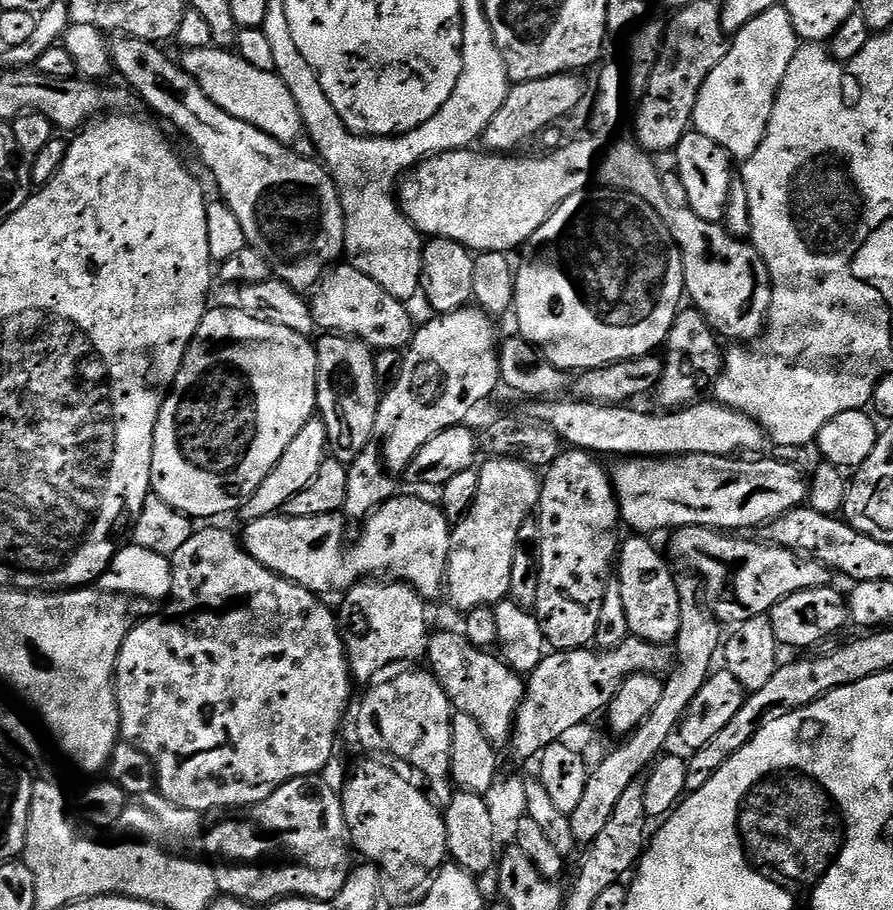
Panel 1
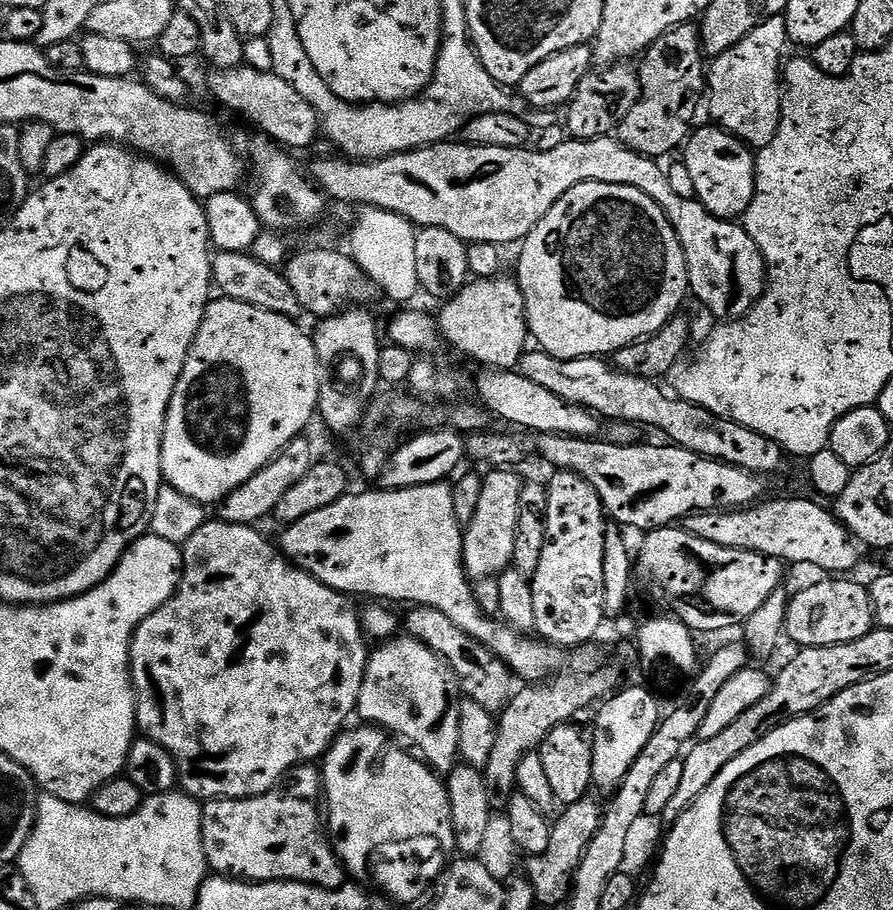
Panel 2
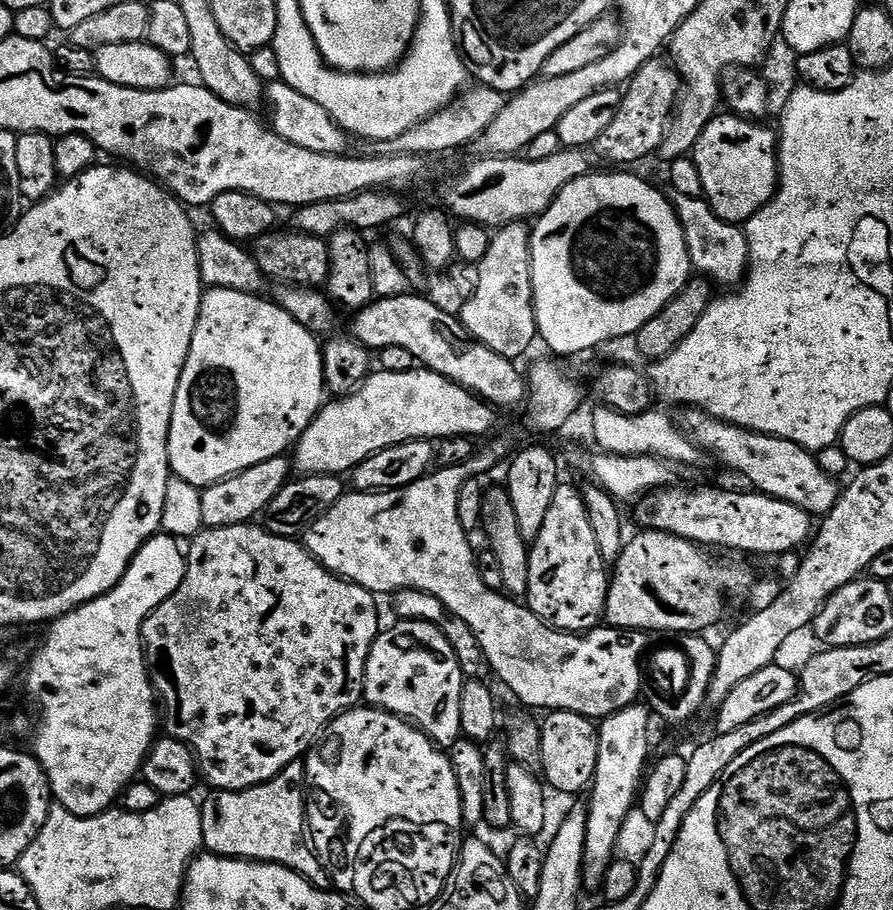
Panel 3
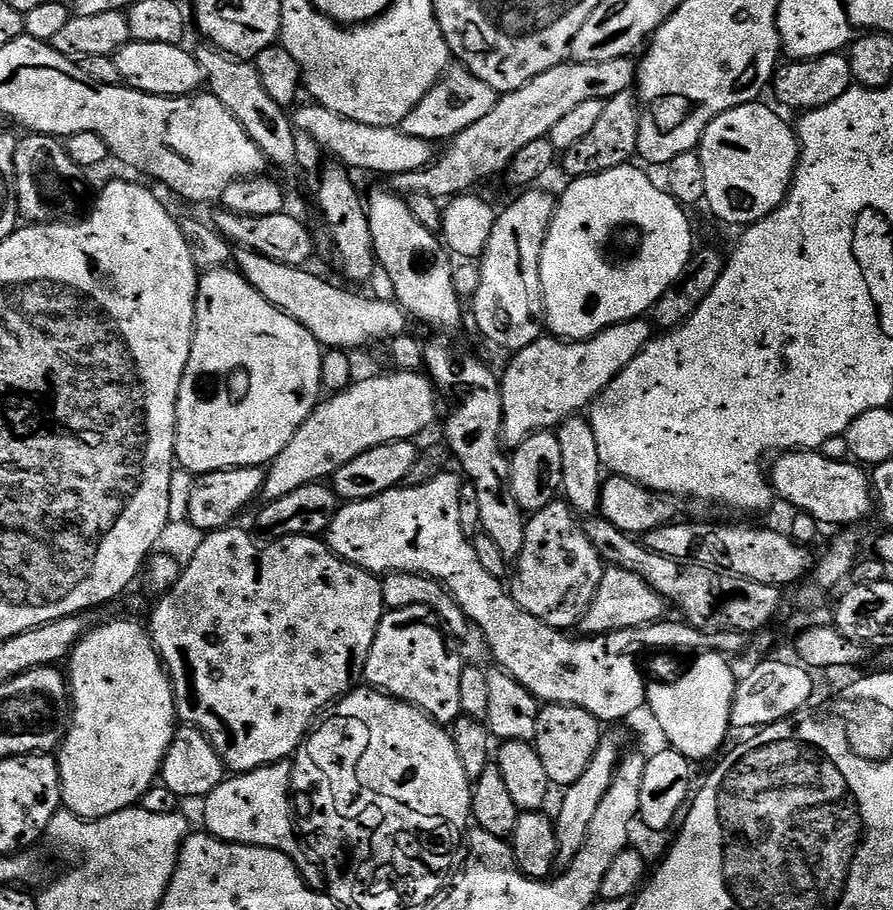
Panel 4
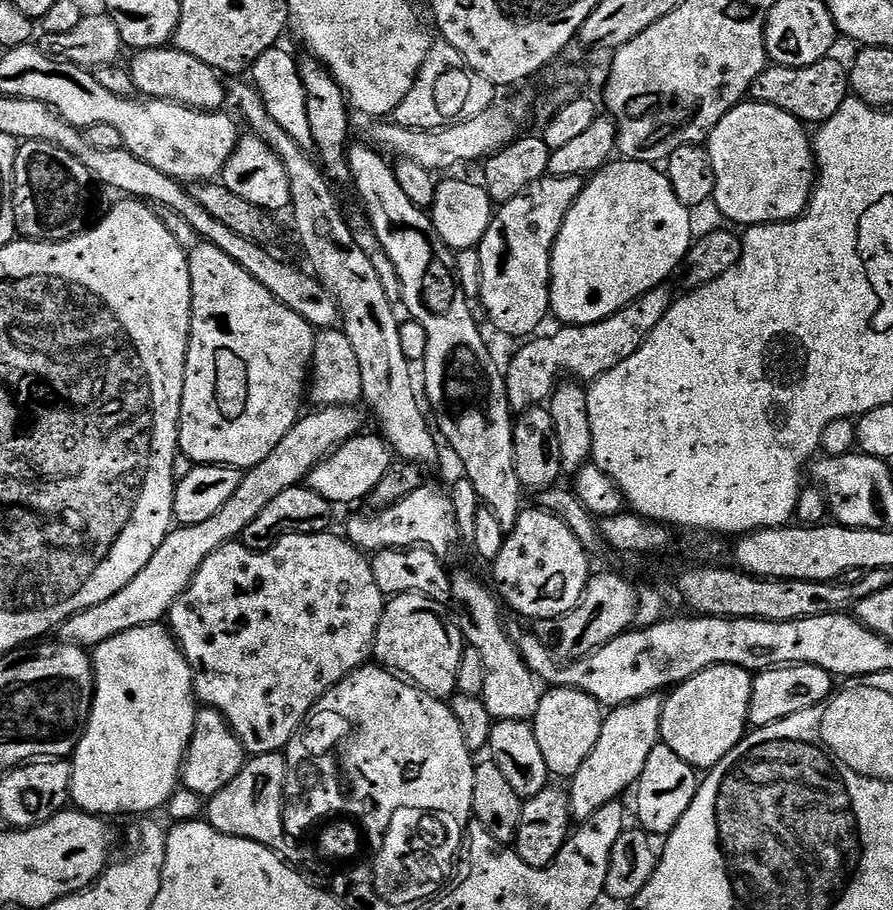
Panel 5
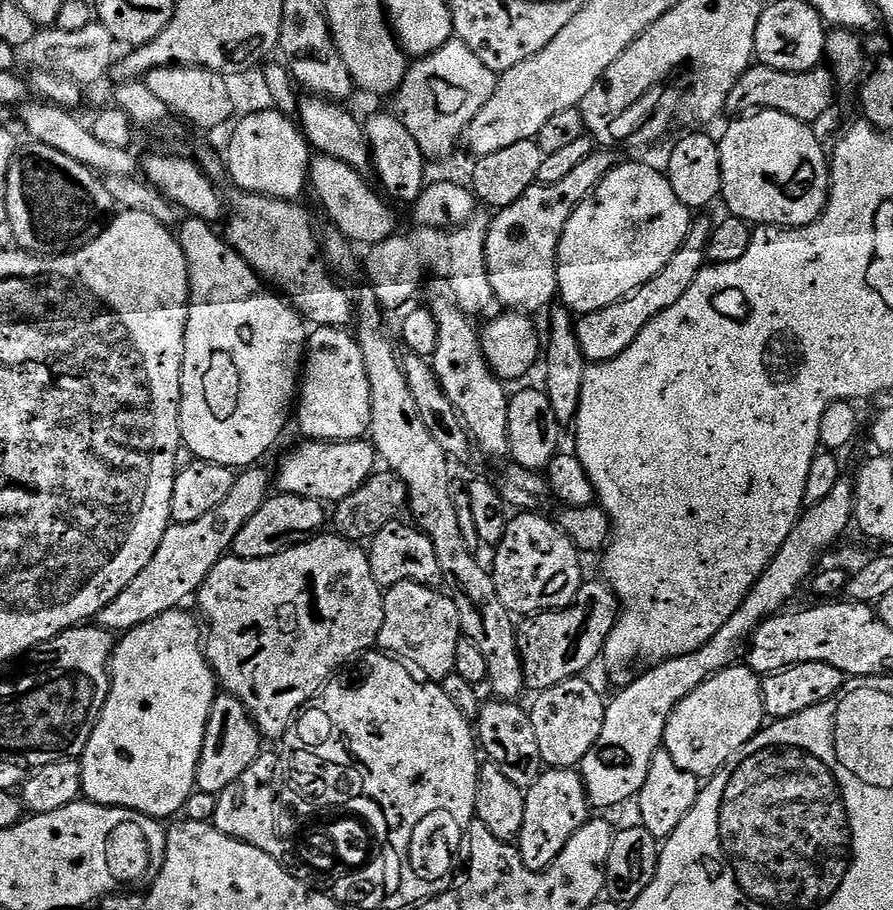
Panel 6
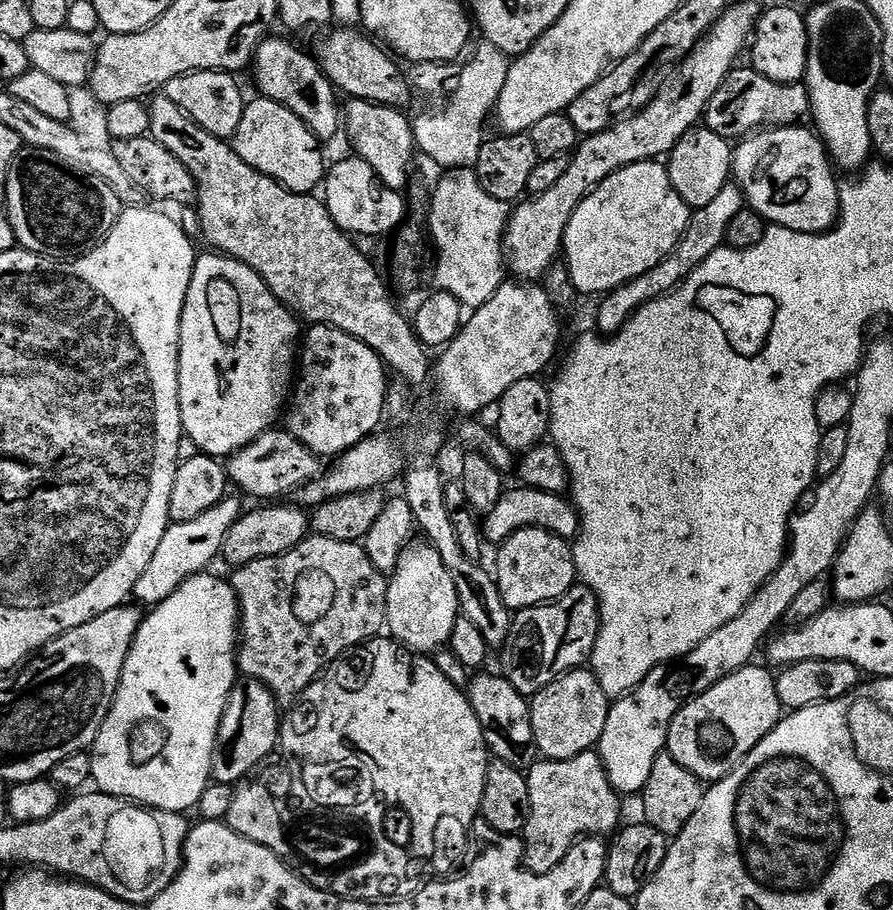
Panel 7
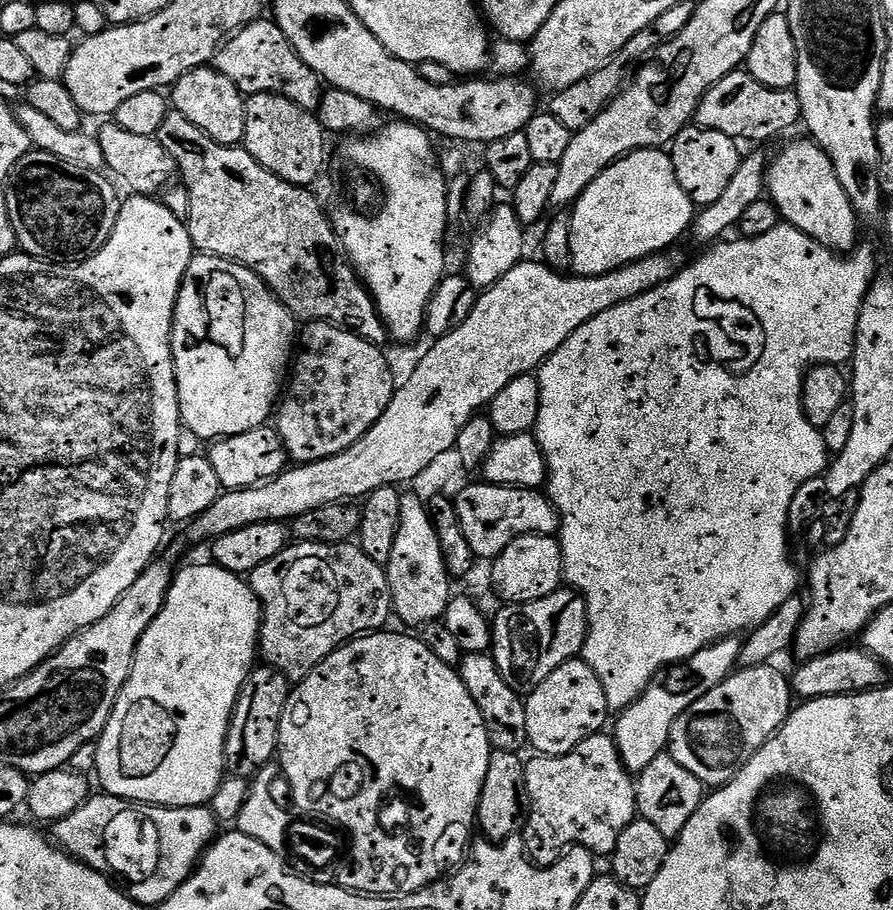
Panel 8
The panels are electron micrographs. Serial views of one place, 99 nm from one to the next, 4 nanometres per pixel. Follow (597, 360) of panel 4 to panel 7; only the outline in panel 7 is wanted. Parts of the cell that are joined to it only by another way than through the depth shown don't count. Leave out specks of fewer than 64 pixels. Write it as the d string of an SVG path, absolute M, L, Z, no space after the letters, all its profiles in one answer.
M729 182L722 190L722 194L715 196L707 206L695 209L689 215L688 225L682 234L682 238L676 243L676 249L666 257L654 270L646 270L638 278L618 286L614 290L603 293L599 297L600 305L596 308L596 324L601 333L614 334L632 317L646 302L654 302L660 296L673 292L678 285L686 279L710 254L714 254L725 243L724 235L730 226L730 222L746 206L744 191L735 182Z

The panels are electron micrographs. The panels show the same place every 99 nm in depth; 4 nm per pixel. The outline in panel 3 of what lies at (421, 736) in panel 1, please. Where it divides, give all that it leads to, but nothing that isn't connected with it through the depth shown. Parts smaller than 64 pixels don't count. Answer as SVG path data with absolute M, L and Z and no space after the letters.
M396 620L393 625L393 628L385 627L372 644L364 671L364 700L373 708L393 712L401 720L411 722L426 733L433 744L447 750L462 736L460 710L462 686L466 679L464 671L441 625L421 620Z

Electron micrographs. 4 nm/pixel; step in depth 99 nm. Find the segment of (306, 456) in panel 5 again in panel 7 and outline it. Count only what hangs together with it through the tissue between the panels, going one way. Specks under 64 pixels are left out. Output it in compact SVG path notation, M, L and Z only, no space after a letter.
M235 495L225 496L216 508L206 510L206 514L198 514L198 518L191 522L169 523L166 534L162 534L162 542L158 542L158 550L154 550L150 566L146 566L146 574L142 574L142 578L138 578L136 583L134 596L141 605L161 604L163 600L170 598L170 594L174 594L174 590L178 590L178 586L182 586L182 582L186 582L191 576L199 576L209 567L208 563L212 559L220 556L222 542L230 526L234 526L236 519L242 515L241 497Z

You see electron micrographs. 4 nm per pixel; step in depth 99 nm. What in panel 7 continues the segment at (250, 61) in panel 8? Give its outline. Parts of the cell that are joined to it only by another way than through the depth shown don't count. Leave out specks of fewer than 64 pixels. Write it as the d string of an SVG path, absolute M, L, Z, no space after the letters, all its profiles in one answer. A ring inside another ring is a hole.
M265 38L256 48L250 68L256 71L256 84L261 97L289 108L322 142L332 140L342 132L342 100L338 89L328 81L328 75L315 59L288 40ZM337 96L337 97L336 97ZM340 99L340 100L339 100Z

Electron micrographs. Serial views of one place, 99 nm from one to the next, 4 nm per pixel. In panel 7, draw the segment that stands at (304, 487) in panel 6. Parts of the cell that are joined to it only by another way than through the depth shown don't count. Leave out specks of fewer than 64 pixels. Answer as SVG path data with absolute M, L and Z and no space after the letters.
M286 430L276 431L263 432L261 436L254 438L254 442L250 442L250 446L227 457L228 479L235 487L237 484L241 488L239 491L245 497L257 496L260 499L257 501L260 502L279 501L294 494L302 486L306 486L322 471L321 457L316 456L306 446L302 446L302 442L298 442L298 438L294 438Z

